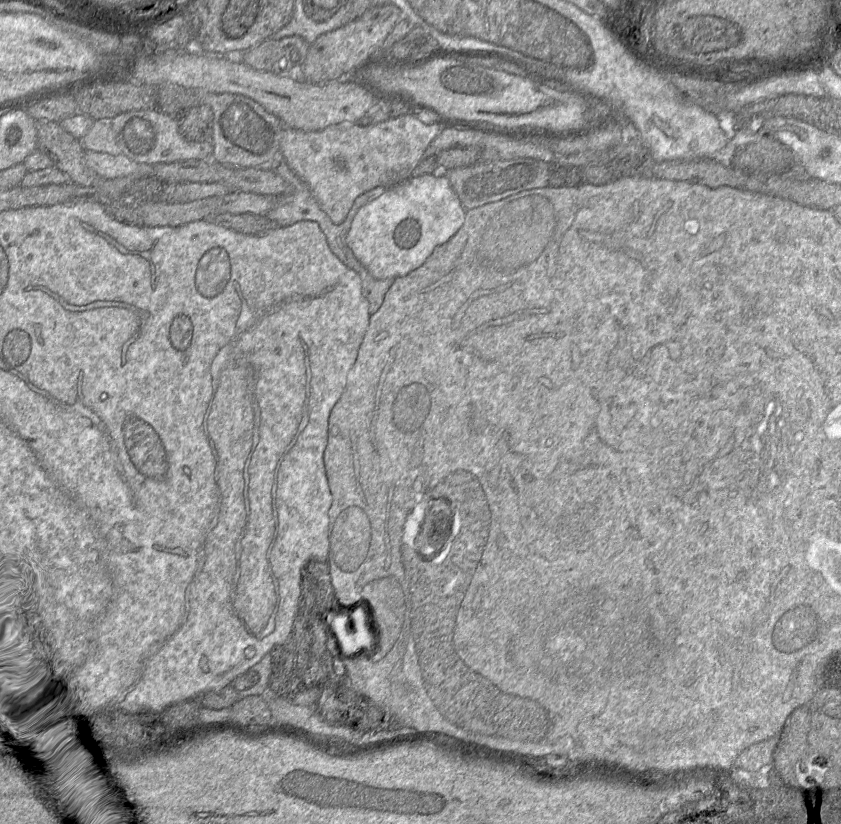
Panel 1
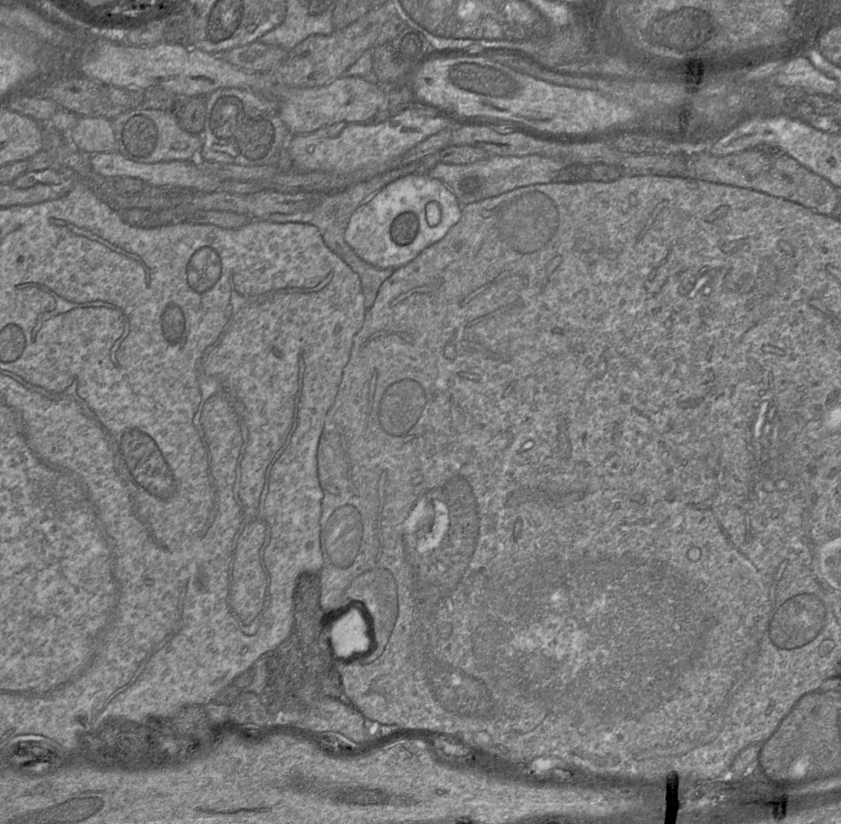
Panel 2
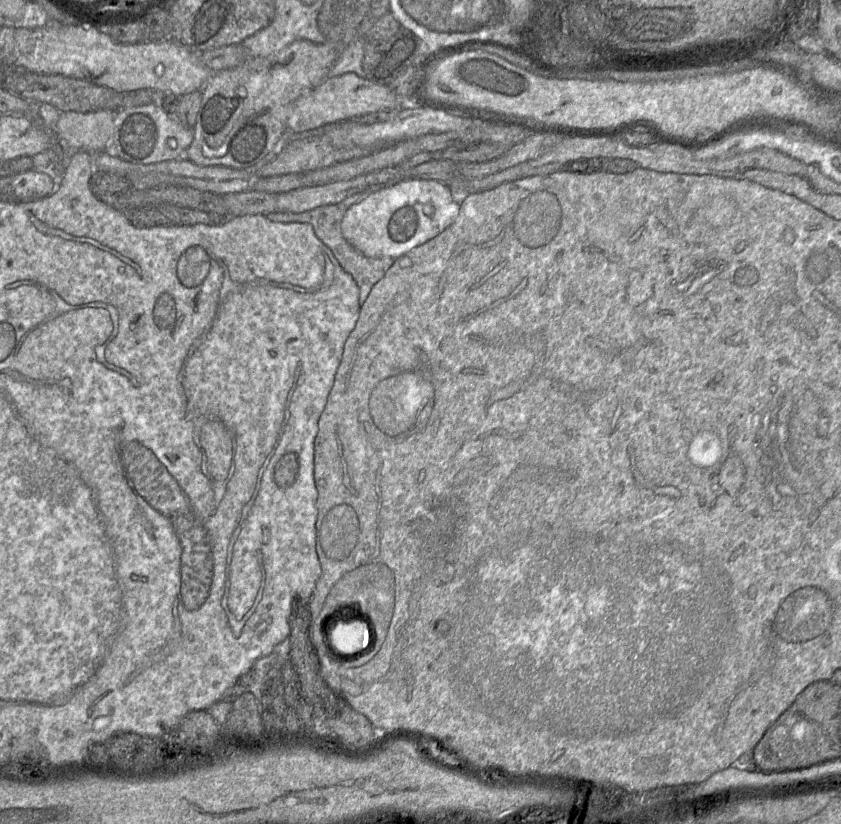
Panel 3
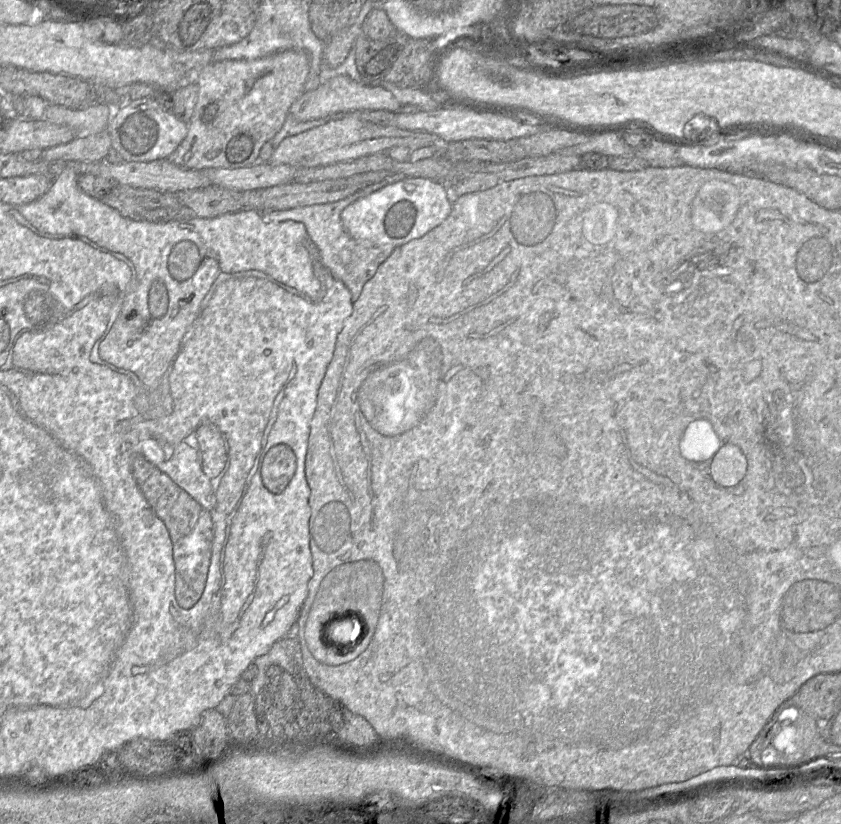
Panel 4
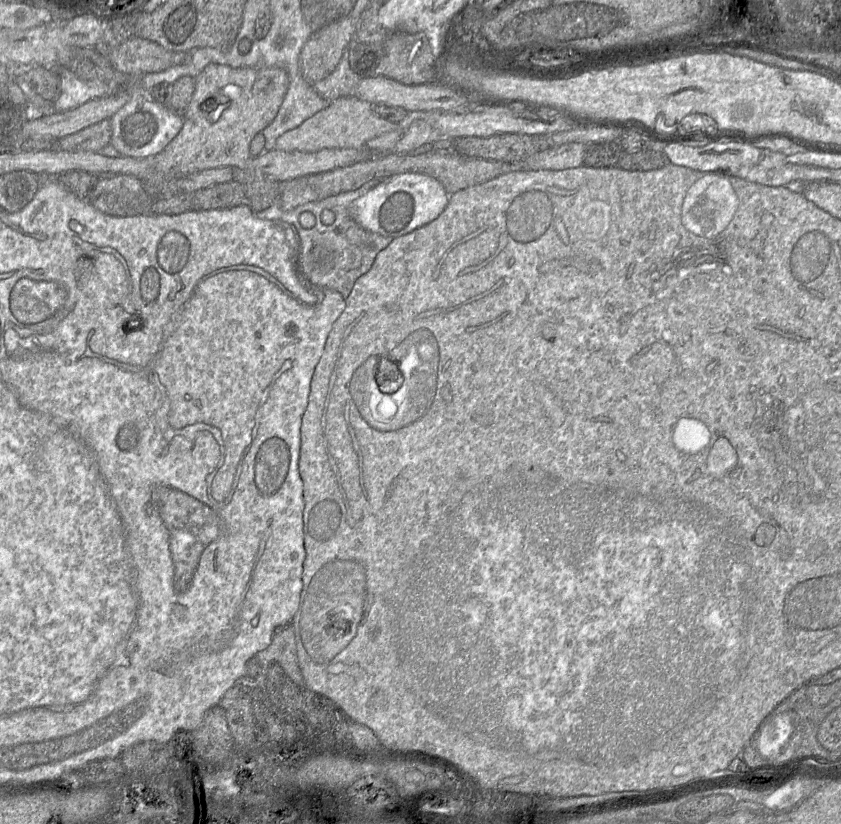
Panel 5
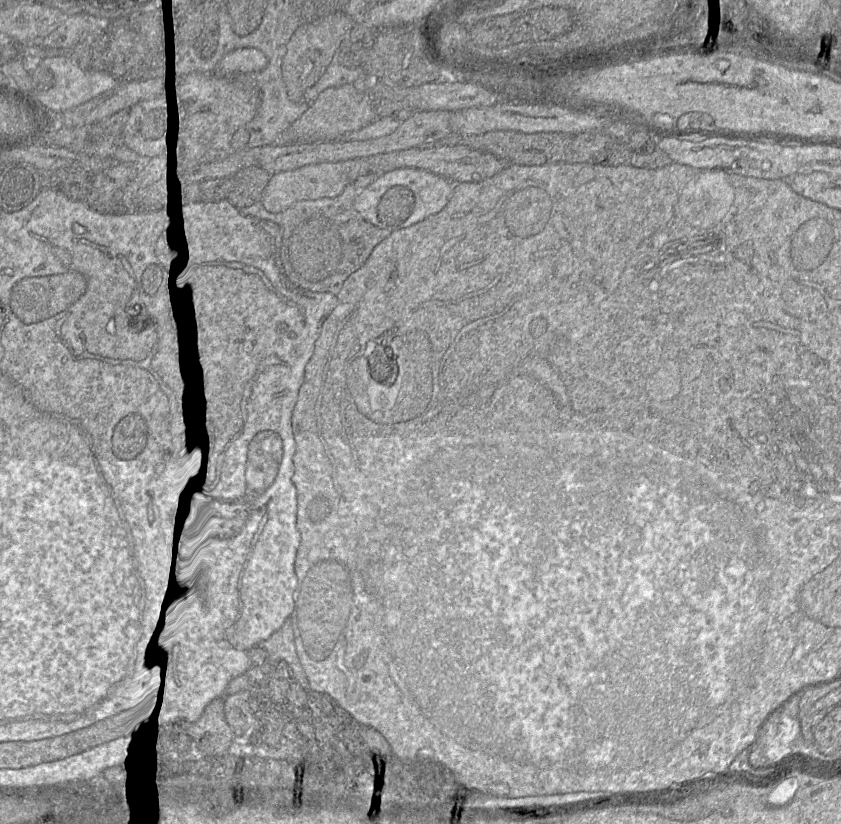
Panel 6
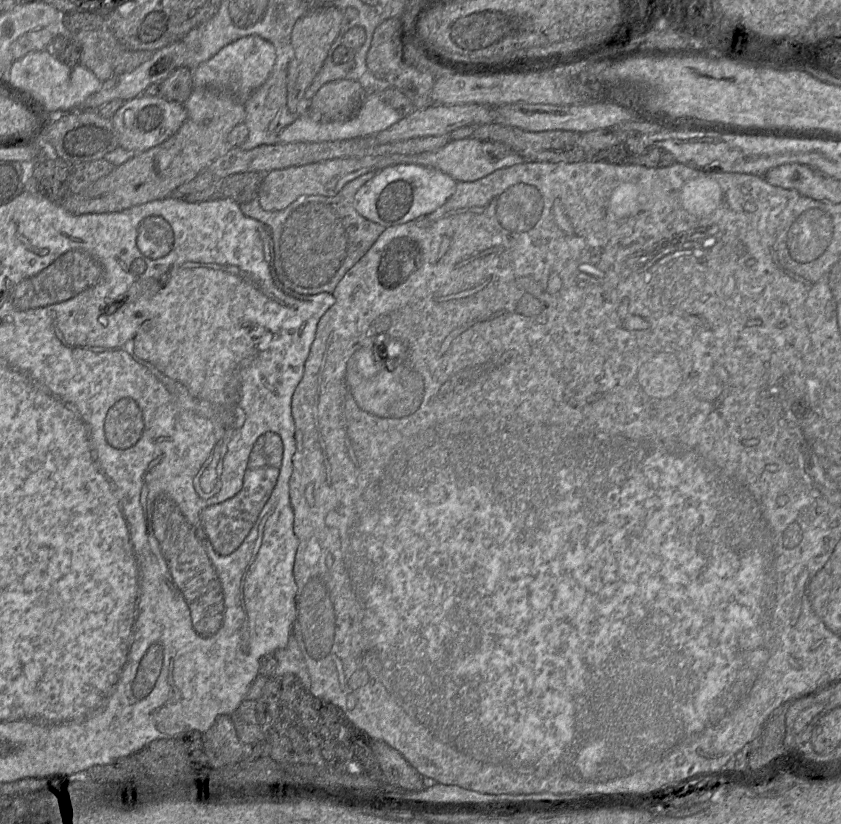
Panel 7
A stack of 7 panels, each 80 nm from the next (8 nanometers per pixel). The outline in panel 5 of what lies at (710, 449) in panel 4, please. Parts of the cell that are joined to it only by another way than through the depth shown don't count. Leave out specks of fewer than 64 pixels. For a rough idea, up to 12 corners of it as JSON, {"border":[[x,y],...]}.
{"border":[[683,418],[672,439],[687,454],[706,447],[711,432],[702,420]]}

